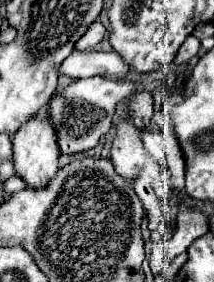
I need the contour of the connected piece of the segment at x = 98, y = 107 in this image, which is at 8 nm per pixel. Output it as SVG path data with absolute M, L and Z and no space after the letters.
M109 77L81 79L65 87L61 95L55 93L53 99L49 101L47 111L57 129L61 153L77 153L77 151L87 151L95 147L97 141L111 129L115 105L129 101L133 93L137 93L137 83L129 79L109 79Z

